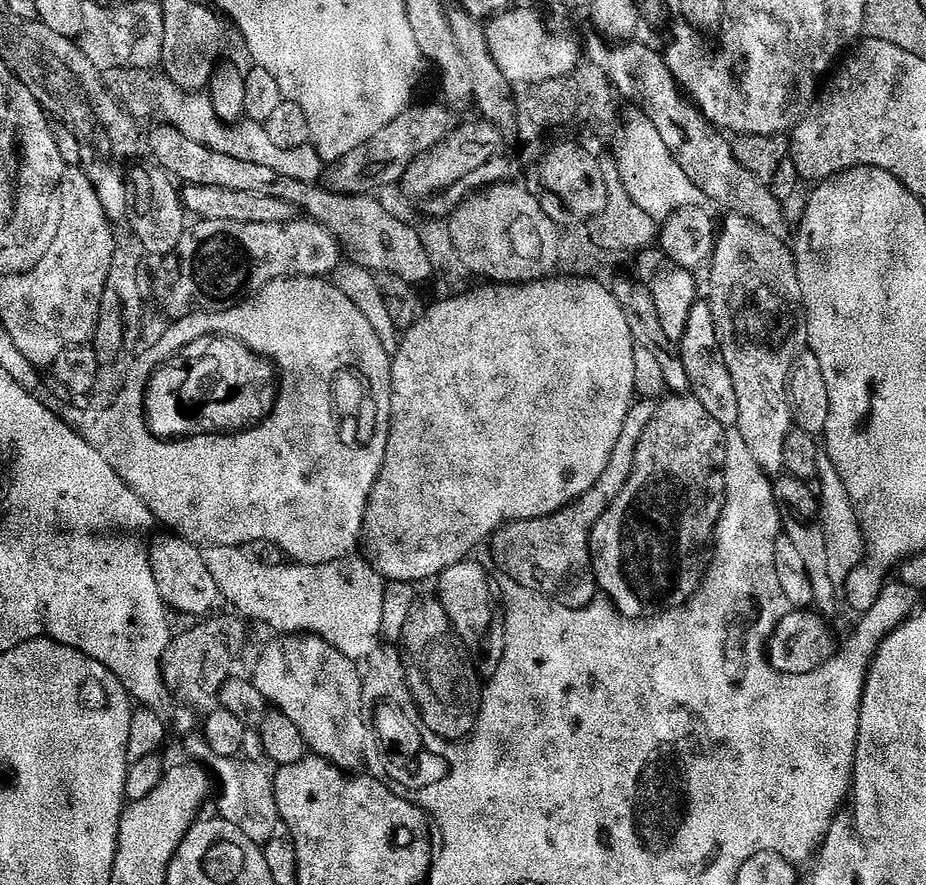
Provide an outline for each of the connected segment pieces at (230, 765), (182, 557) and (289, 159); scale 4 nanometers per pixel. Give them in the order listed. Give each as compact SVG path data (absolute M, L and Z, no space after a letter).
M215 757L211 768L213 777L218 780L217 817L227 827L234 829L247 843L261 846L274 834L276 827L275 800L270 787L270 772L254 760L240 760L237 757Z
M179 538L156 540L152 549L146 552L146 565L155 590L164 599L165 605L173 613L181 612L184 616L204 618L222 604L220 587L208 575L208 567L204 565L204 556L193 545Z
M170 82L163 83L157 86L156 92L154 88L154 108L168 119L165 121L171 127L181 132L190 142L198 142L218 154L226 154L226 158L238 158L238 162L243 164L266 166L274 170L274 174L282 174L286 178L294 178L306 183L319 181L325 175L325 161L320 159L320 155L311 143L298 146L294 150L278 150L278 146L271 145L270 138L266 138L263 127L252 122L227 125L212 113L209 101L203 95L193 94Z

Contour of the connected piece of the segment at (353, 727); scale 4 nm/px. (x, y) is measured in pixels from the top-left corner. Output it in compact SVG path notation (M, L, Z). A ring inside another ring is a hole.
M280 634L272 639L276 640L265 646L250 675L251 683L298 729L305 745L321 760L329 761L337 770L359 769L356 767L366 760L366 744L356 717L362 712L362 676L357 665L317 636Z

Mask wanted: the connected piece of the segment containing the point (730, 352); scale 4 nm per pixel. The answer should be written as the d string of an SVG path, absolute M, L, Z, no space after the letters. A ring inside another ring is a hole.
M731 214L723 217L722 223L718 228L718 235L716 238L716 247L712 249L710 257L710 269L712 273L708 276L708 297L706 303L708 309L712 311L712 321L716 327L716 337L720 343L720 353L726 362L726 370L730 370L730 378L734 382L734 394L738 398L738 422L735 426L735 431L739 432L742 442L746 442L746 450L750 450L750 454L754 458L754 462L760 471L765 474L771 472L779 473L784 466L784 459L782 458L782 450L784 449L785 436L792 431L793 424L791 420L791 412L788 409L788 397L782 394L785 391L785 383L787 380L788 369L794 363L794 357L791 356L792 339L796 336L796 324L801 323L802 320L802 305L800 302L800 287L798 286L798 278L796 277L796 258L791 247L788 248L775 233L762 231L756 224L750 222L741 216L733 216Z

